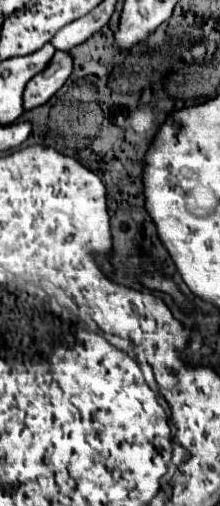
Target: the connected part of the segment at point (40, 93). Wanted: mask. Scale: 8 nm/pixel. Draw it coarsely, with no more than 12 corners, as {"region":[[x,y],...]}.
{"region":[[58,50],[26,86],[26,110],[48,102],[68,80],[74,58]]}

